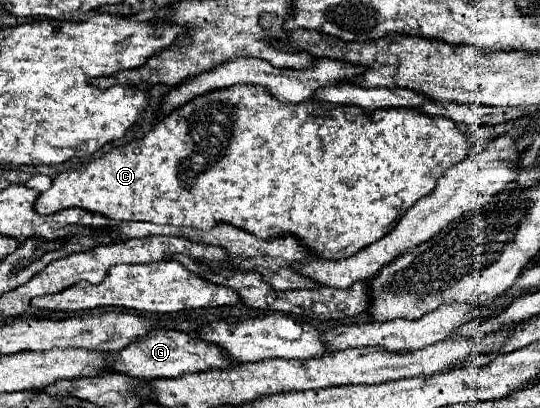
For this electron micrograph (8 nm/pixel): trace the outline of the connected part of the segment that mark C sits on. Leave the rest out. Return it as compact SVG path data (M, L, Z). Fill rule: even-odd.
M232 86L226 90L214 90L210 94L206 94L204 98L198 98L190 104L180 106L178 110L170 112L166 118L162 118L150 132L146 132L142 138L132 140L124 146L114 148L112 152L90 160L86 164L82 164L76 170L70 172L62 172L56 174L52 178L52 186L38 194L34 210L40 212L40 216L48 216L66 208L82 208L88 212L96 212L102 214L110 220L142 220L142 222L154 222L154 224L172 224L172 226L186 226L186 228L198 228L198 230L210 230L216 224L232 224L236 228L242 228L262 240L272 240L272 238L280 238L286 234L296 236L306 250L310 250L314 256L318 254L318 258L324 260L342 260L348 258L356 252L360 252L362 248L370 246L372 242L380 240L384 234L388 234L394 228L394 222L422 196L430 194L436 188L438 178L452 168L454 164L458 164L460 160L464 160L468 156L468 138L458 132L456 124L448 118L442 116L428 116L424 112L412 110L412 108L388 108L388 110L374 110L374 112L364 112L362 108L356 106L336 106L330 110L324 110L320 106L316 106L316 102L300 102L300 104L284 104L276 98L272 98L262 86ZM210 126L220 126L222 134L214 134L210 130Z

